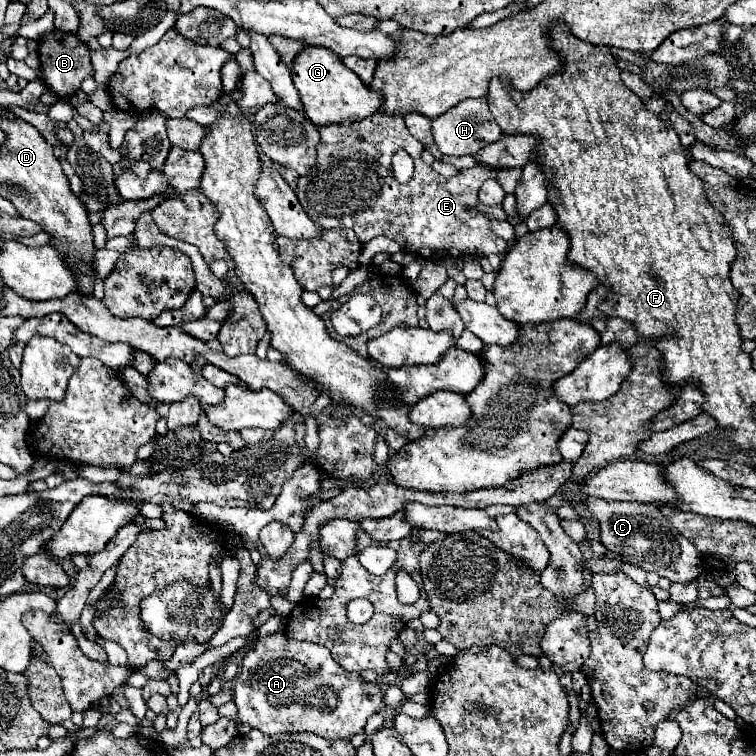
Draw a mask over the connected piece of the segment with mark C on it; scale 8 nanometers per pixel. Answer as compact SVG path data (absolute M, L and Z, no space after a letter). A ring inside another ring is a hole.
M589 498L585 506L601 524L601 544L621 562L681 584L697 580L703 572L697 548L671 526L659 506L643 502L607 502L601 498Z

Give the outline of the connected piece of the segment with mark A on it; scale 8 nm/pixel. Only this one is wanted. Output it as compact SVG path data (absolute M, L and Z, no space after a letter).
M283 632L257 638L235 680L235 704L239 708L237 722L225 718L201 732L203 744L217 750L227 746L237 734L237 724L247 722L251 728L263 734L279 732L315 732L317 736L331 740L349 740L353 734L363 730L369 716L381 710L383 694L377 684L363 684L359 674L347 674L331 658L329 650L321 644L311 642L287 642Z

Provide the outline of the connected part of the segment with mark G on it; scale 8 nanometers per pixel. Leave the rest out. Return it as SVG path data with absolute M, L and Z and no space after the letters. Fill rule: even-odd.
M305 46L297 54L297 58L293 62L293 84L299 92L307 118L315 126L361 122L363 118L375 114L383 104L383 94L379 90L365 86L361 82L361 78L355 76L341 62L341 58L337 58L337 54L331 54L331 50L327 50L323 46Z

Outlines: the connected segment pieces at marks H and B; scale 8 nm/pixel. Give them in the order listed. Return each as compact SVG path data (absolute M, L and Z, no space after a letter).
M475 98L475 100L463 100L447 114L441 114L439 118L433 118L433 138L441 154L451 154L451 156L465 156L465 154L475 154L483 146L497 142L503 136L501 128L497 126L495 118L491 118L489 106L485 98Z
M53 30L39 40L39 60L41 60L43 82L59 98L69 98L71 94L75 94L75 90L79 90L83 78L93 76L89 48L75 34L69 34L63 30Z

